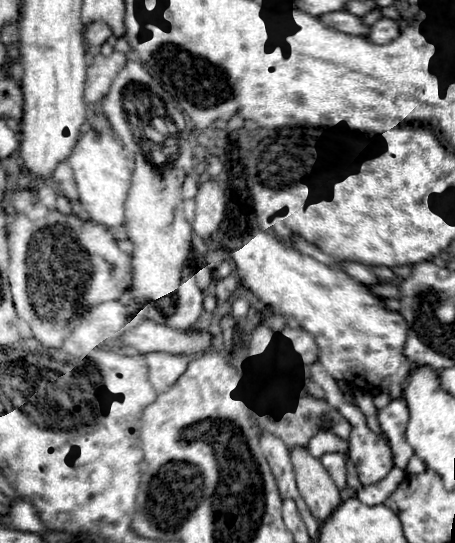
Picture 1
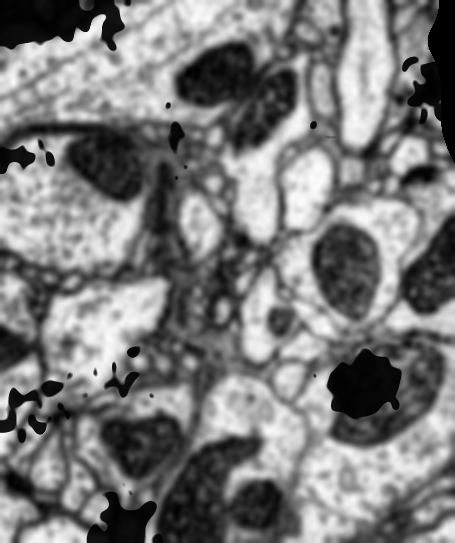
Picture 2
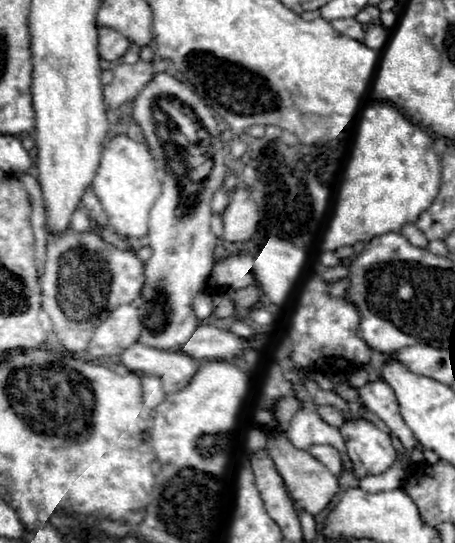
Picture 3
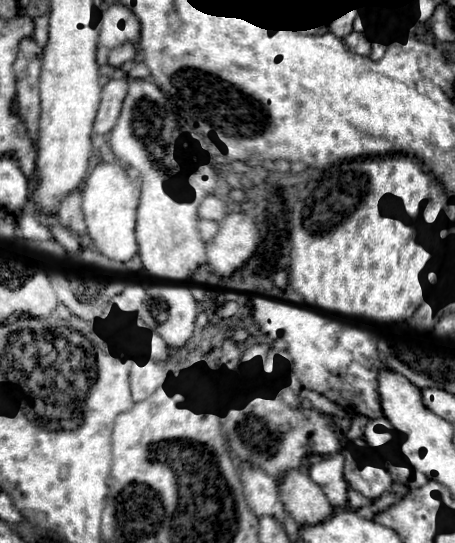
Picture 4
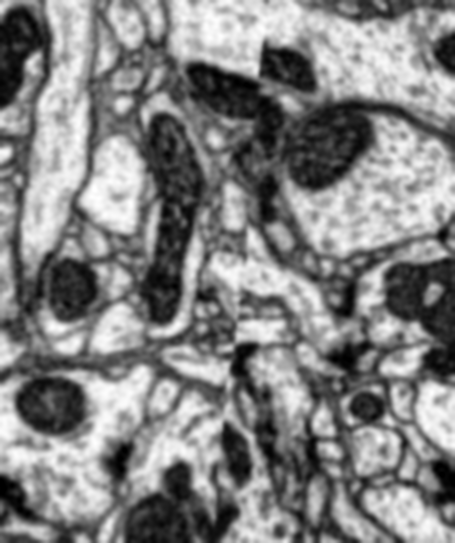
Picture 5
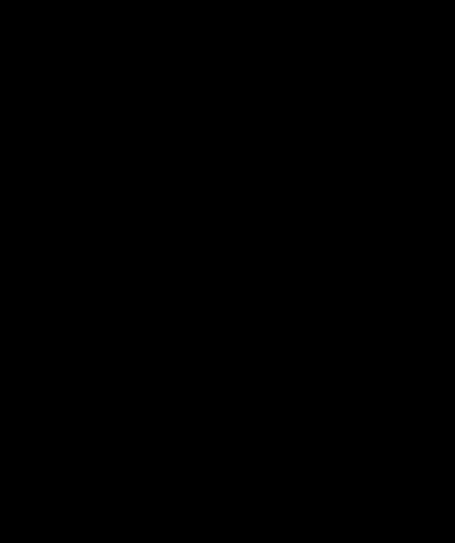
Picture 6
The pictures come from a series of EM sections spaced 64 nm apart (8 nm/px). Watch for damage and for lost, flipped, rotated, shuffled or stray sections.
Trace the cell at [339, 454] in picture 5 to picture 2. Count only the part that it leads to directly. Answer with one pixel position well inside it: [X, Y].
[81, 483]

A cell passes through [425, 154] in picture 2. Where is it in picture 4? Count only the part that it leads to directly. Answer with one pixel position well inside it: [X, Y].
[5, 184]

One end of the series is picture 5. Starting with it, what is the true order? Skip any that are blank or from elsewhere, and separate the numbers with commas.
5, 3, 1, 4, 2

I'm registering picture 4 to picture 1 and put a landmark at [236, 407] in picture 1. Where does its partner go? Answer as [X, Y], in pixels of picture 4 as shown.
[210, 429]

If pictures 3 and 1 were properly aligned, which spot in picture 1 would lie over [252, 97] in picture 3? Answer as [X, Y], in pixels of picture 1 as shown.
[215, 90]

